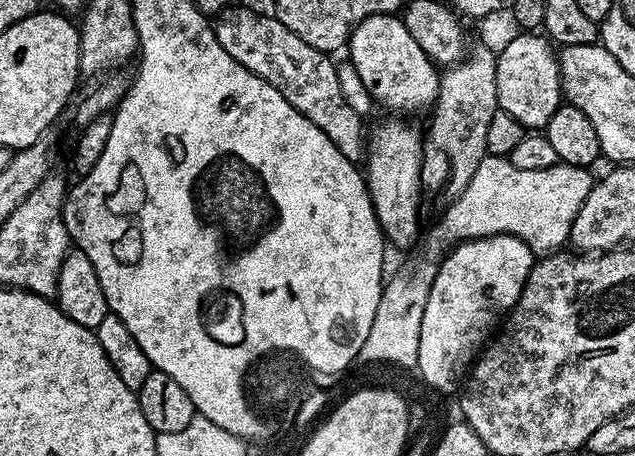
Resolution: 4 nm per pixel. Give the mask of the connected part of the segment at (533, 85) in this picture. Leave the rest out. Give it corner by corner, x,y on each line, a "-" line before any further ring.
528,30
520,34
496,57
499,111
522,122
525,130
547,129
562,103
560,62
547,35

